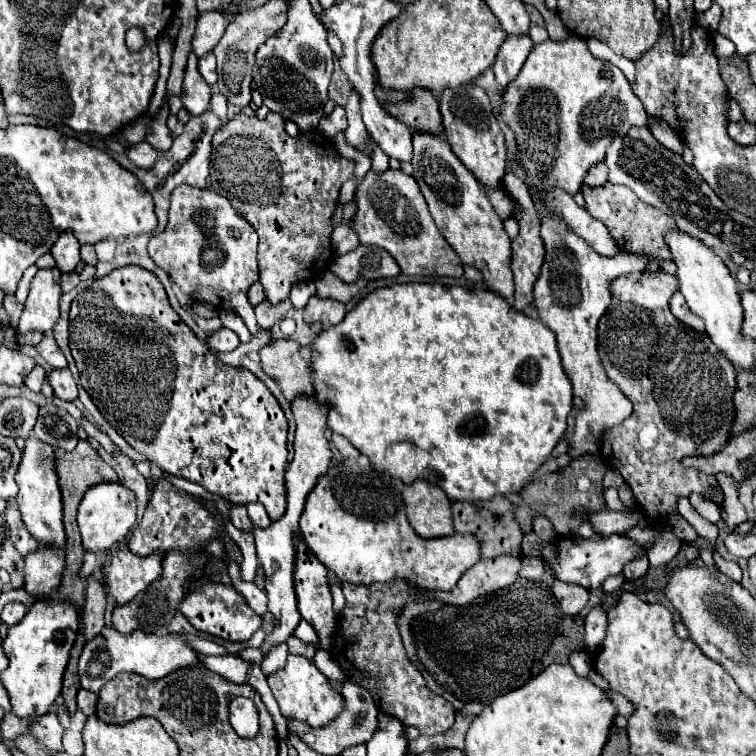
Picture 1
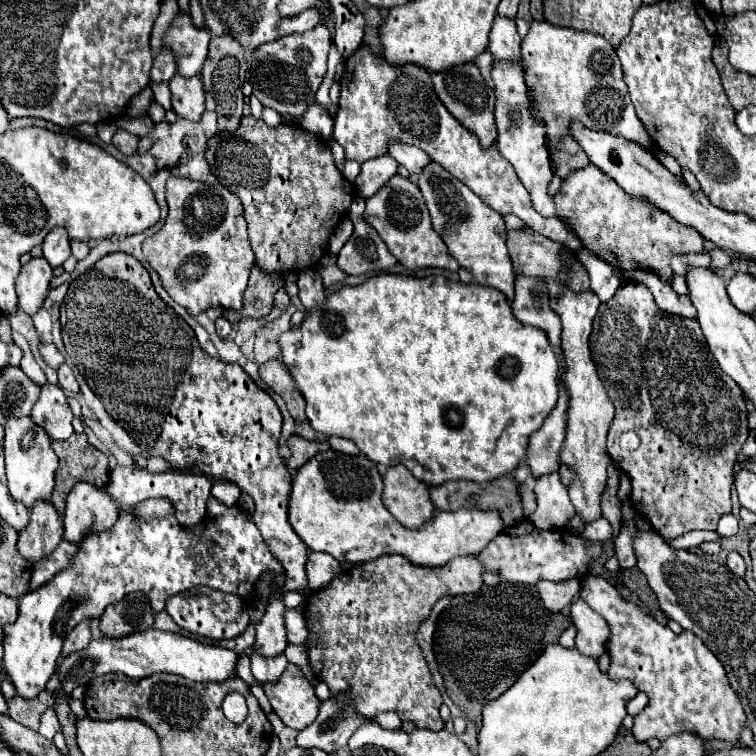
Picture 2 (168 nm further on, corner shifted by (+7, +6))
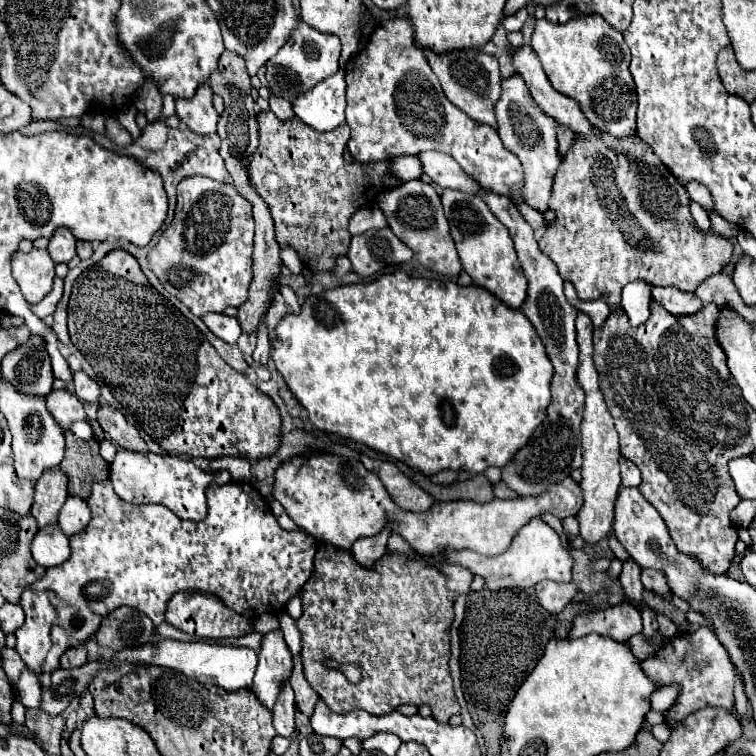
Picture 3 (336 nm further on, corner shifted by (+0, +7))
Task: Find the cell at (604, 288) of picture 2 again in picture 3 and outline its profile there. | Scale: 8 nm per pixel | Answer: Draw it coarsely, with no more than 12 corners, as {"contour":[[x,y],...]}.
{"contour":[[603,298],[578,299],[575,307],[591,316],[595,328],[605,324],[609,306]]}

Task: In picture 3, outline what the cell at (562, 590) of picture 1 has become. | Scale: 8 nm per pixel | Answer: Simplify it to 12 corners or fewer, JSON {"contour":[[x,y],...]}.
{"contour":[[543,580],[535,586],[539,604],[559,614],[577,594],[573,582]]}

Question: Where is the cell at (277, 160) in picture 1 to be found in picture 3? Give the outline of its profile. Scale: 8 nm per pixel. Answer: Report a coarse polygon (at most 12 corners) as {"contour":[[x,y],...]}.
{"contour":[[259,112],[253,186],[311,272],[347,254],[349,218],[401,186],[345,162],[347,124]]}

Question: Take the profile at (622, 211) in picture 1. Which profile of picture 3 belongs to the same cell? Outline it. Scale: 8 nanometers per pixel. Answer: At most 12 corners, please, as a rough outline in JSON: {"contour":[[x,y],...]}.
{"contour":[[573,138],[539,250],[581,300],[695,288],[733,246],[641,138]]}

